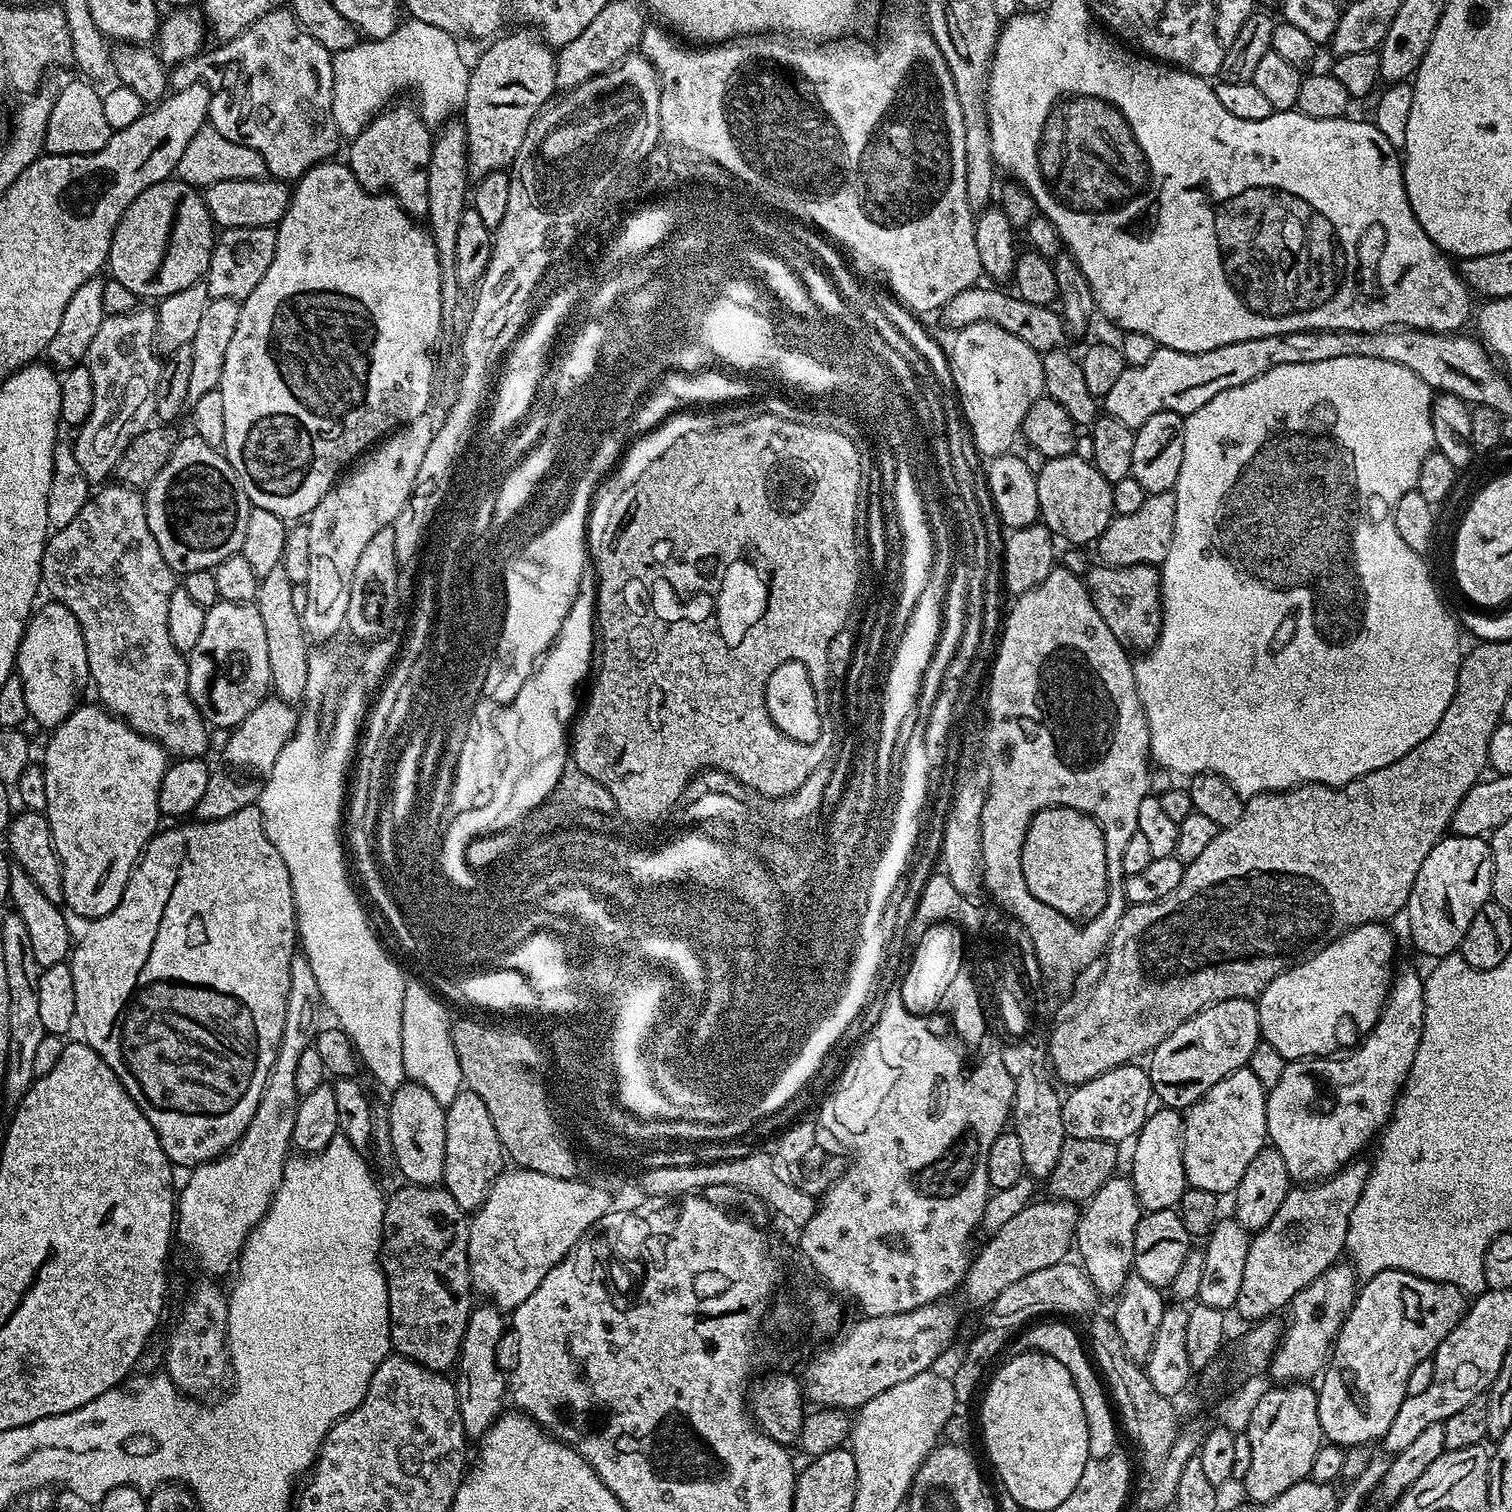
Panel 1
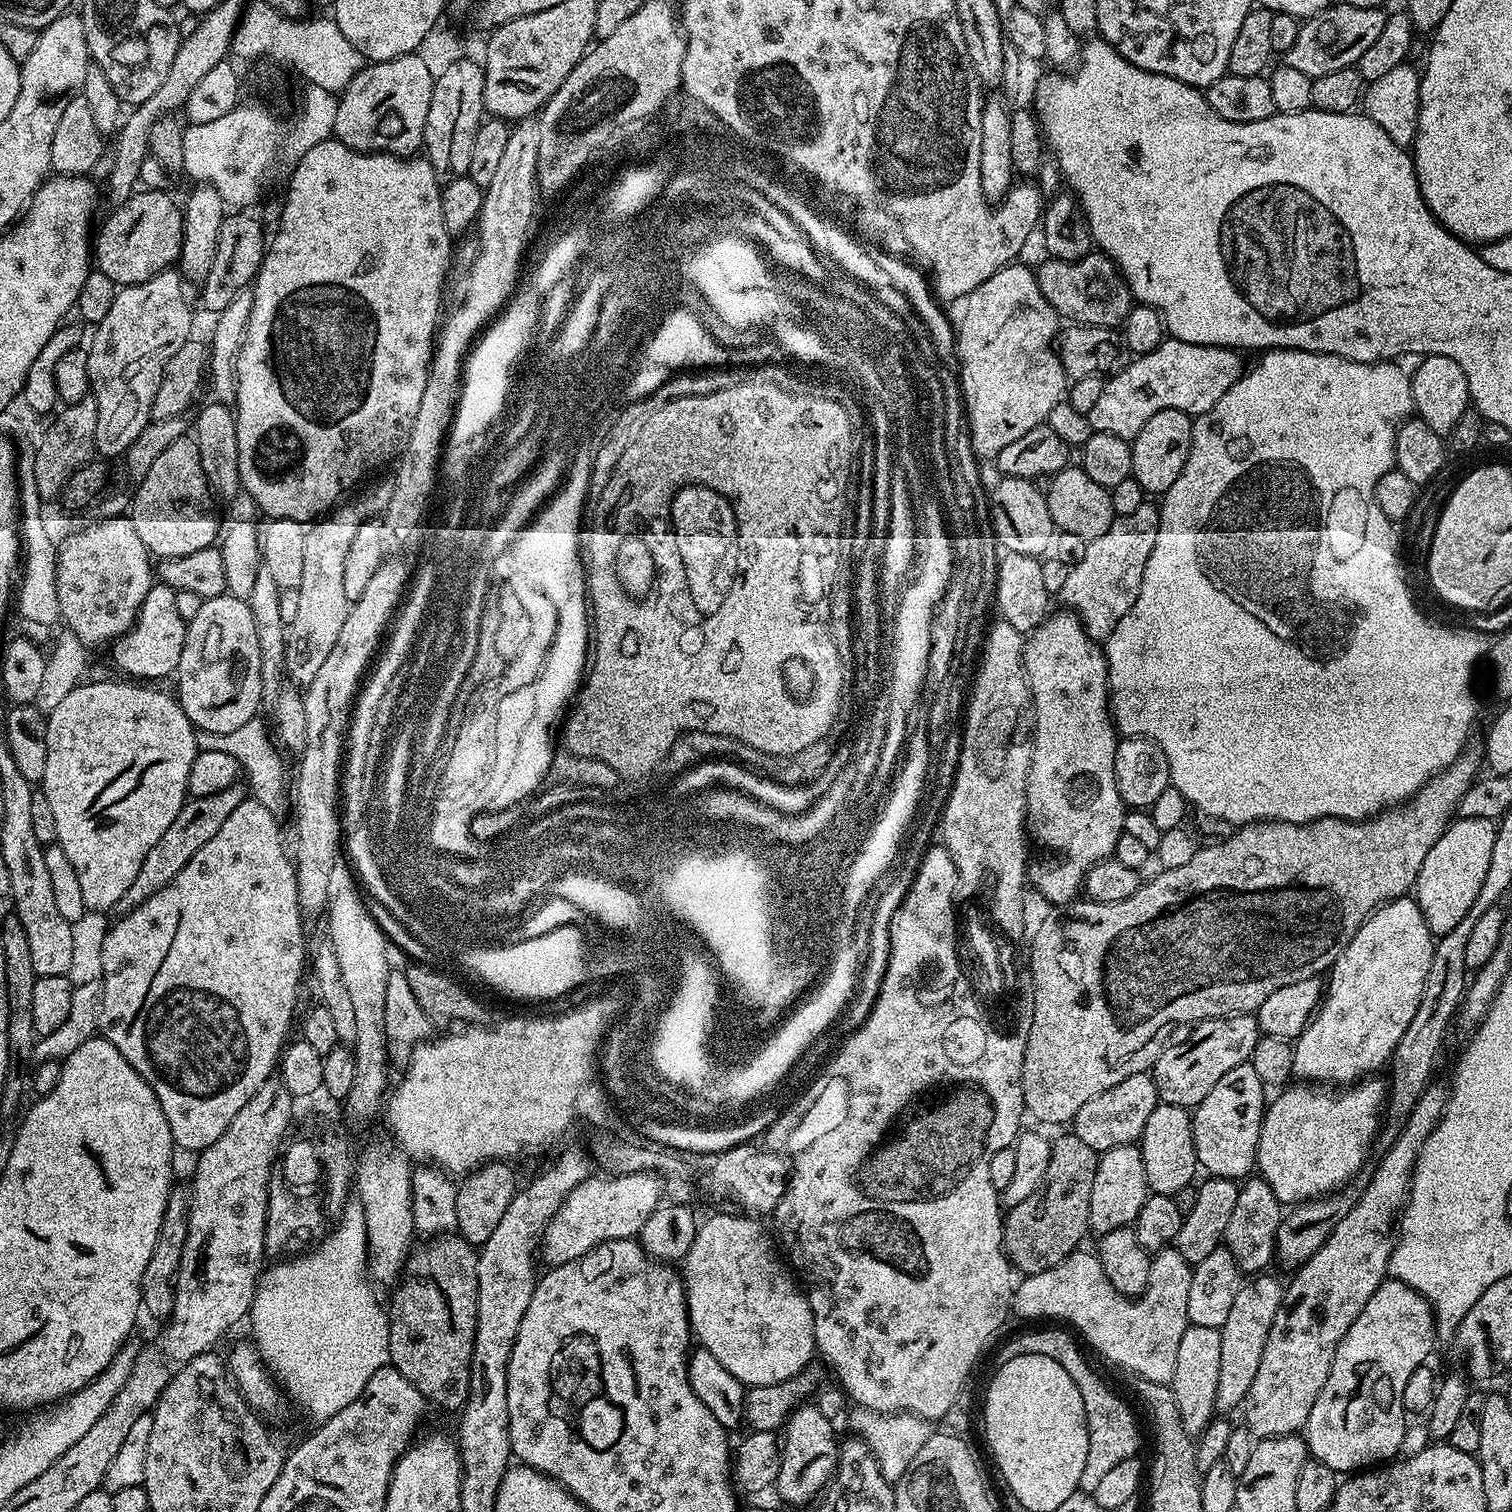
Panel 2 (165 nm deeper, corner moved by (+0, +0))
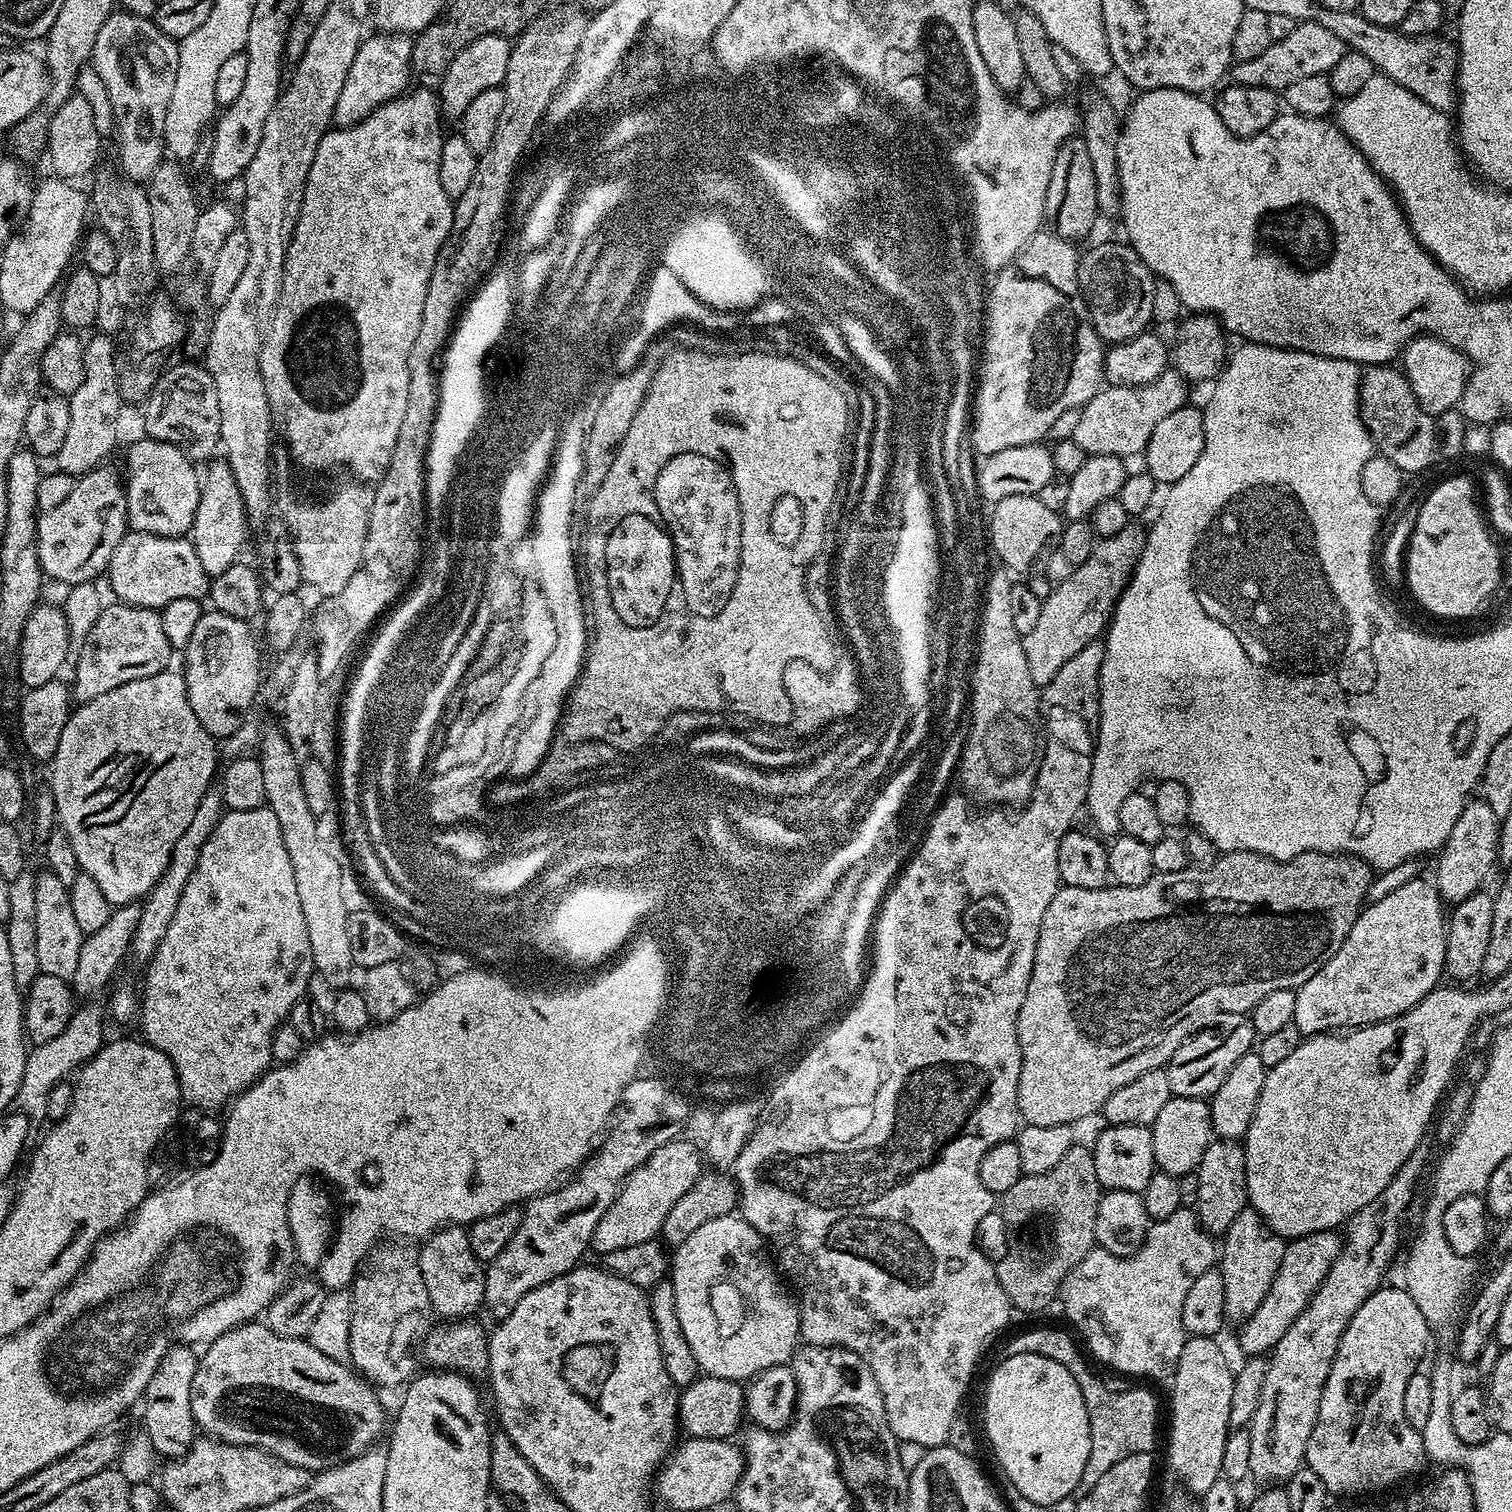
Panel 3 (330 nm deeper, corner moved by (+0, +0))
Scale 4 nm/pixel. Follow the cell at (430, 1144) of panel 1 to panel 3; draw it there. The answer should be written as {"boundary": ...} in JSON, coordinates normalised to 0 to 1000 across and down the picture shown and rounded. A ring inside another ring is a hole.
{"boundary":[[[309,812],[290,812],[277,823],[275,834],[279,840],[279,848],[282,848],[282,856],[284,856],[286,866],[289,871],[298,874],[302,872],[314,871],[314,868],[318,867],[321,839],[311,827]]]}

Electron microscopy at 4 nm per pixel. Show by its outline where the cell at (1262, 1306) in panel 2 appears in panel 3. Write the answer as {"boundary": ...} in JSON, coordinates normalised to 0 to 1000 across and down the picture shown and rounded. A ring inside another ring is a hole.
{"boundary":[[[884,813],[864,816],[850,822],[848,837],[845,837],[845,843],[840,851],[840,856],[837,856],[837,858],[835,858],[835,861],[832,863],[832,866],[829,866],[829,869],[827,869],[827,872],[819,876],[820,892],[823,894],[823,897],[841,895],[848,885],[848,882],[851,882],[851,880],[856,877],[856,872],[858,872],[858,869],[864,866],[872,851],[874,851],[880,837],[882,837],[886,829],[887,825],[888,817]]]}

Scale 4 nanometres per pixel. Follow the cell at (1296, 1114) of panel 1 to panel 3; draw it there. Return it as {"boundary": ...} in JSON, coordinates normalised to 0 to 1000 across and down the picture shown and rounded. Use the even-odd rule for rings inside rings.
{"boundary":[[[938,581],[933,583],[930,584],[930,586],[927,586],[925,589],[920,589],[919,591],[917,591],[917,594],[905,597],[900,603],[899,606],[897,608],[893,618],[890,620],[890,623],[888,623],[888,626],[882,631],[882,634],[880,634],[880,636],[877,636],[877,639],[874,639],[874,642],[872,642],[872,644],[869,644],[869,647],[866,647],[860,653],[856,654],[857,662],[856,663],[856,673],[854,677],[858,679],[860,684],[863,686],[881,684],[884,681],[901,680],[903,677],[911,677],[915,675],[921,675],[923,672],[930,671],[930,668],[933,668],[936,664],[939,664],[940,660],[943,660],[943,657],[946,657],[951,653],[953,650],[952,646],[954,646],[956,645],[955,634],[956,634],[956,620],[958,620],[956,601],[953,596],[952,590],[950,589],[949,584],[946,581],[943,581]]]}

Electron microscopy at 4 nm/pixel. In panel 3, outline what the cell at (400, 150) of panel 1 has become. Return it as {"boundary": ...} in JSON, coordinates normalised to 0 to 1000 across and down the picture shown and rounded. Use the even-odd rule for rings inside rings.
{"boundary":[[[252,21],[249,24],[241,23],[237,30],[237,36],[234,36],[234,41],[231,41],[231,46],[229,49],[229,54],[226,54],[226,60],[224,62],[224,67],[221,67],[220,81],[222,84],[230,85],[233,82],[239,81],[248,73],[252,71],[255,67],[263,66],[271,60],[270,52],[274,50],[272,44],[272,27],[273,24],[269,21]]]}

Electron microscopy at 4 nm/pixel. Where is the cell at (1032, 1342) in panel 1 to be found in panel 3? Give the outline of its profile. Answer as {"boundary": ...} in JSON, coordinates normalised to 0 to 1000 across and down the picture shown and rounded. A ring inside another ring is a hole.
{"boundary":[[[683,878],[681,881],[675,881],[672,884],[669,884],[666,888],[667,894],[687,896],[689,898],[700,901],[700,903],[705,903],[705,906],[710,909],[710,914],[713,914],[713,919],[716,919],[718,935],[721,938],[721,964],[718,964],[718,972],[716,972],[714,983],[714,986],[718,987],[724,985],[726,978],[742,964],[764,958],[765,938],[767,934],[765,932],[765,923],[759,918],[732,918],[722,908],[722,903],[717,900],[718,895],[715,890],[712,890],[709,887],[710,882],[706,881],[703,881],[701,878]]]}

